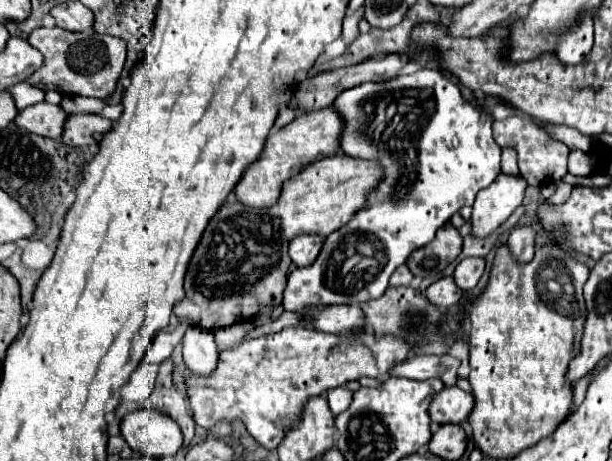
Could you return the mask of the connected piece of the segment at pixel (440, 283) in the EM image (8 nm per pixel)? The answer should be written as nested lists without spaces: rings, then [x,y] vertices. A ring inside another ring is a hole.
[[[442,277],[438,279],[436,283],[432,283],[428,289],[426,289],[426,297],[436,305],[436,307],[442,307],[442,309],[450,309],[454,305],[460,303],[464,291],[458,289],[458,285],[454,283],[452,277]]]

